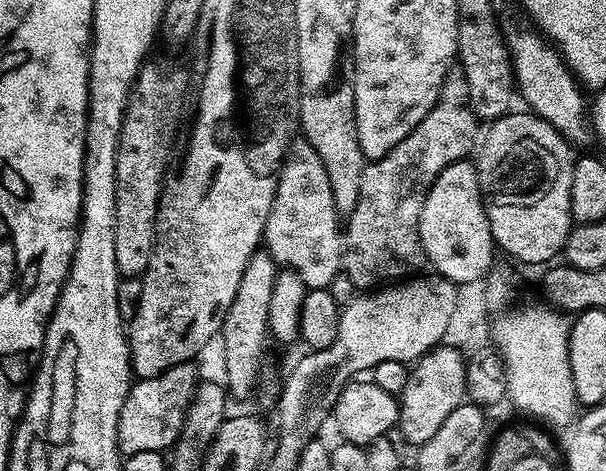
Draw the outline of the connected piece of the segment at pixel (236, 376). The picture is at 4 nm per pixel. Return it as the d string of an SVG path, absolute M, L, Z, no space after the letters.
M257 249L251 260L247 260L239 288L235 288L235 300L231 300L231 308L227 308L227 316L219 331L219 343L221 342L221 354L225 357L223 385L230 399L249 398L257 386L257 377L265 362L265 349L271 346L267 315L278 269L277 261L269 255L268 250Z

